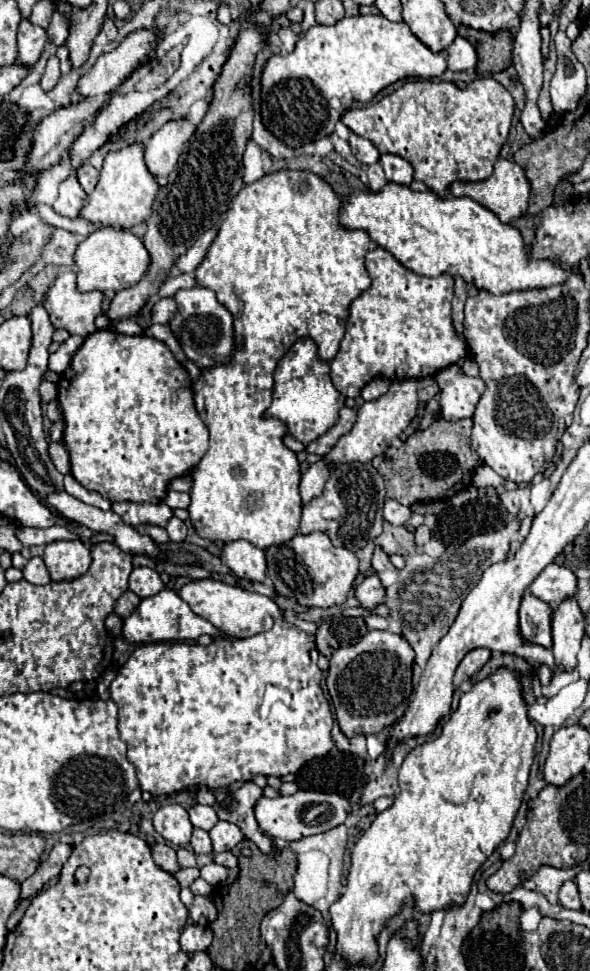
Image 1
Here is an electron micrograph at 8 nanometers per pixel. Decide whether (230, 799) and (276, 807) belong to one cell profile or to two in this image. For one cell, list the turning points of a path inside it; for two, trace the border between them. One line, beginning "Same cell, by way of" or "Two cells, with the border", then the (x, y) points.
Two cells, with the border (263, 797), (256, 802), (254, 814), (260, 830), (265, 835), (271, 837)

